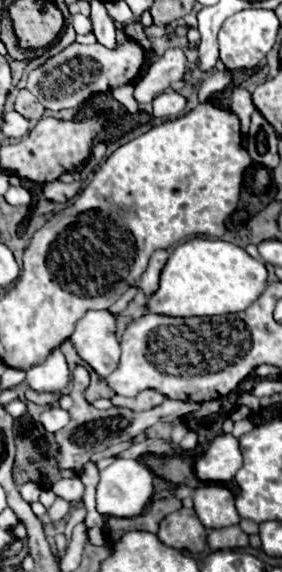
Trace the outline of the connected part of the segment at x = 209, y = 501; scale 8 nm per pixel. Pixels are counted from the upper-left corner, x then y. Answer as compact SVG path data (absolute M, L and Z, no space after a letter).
M205 484L193 490L193 508L205 528L225 528L239 524L233 494L219 484Z

